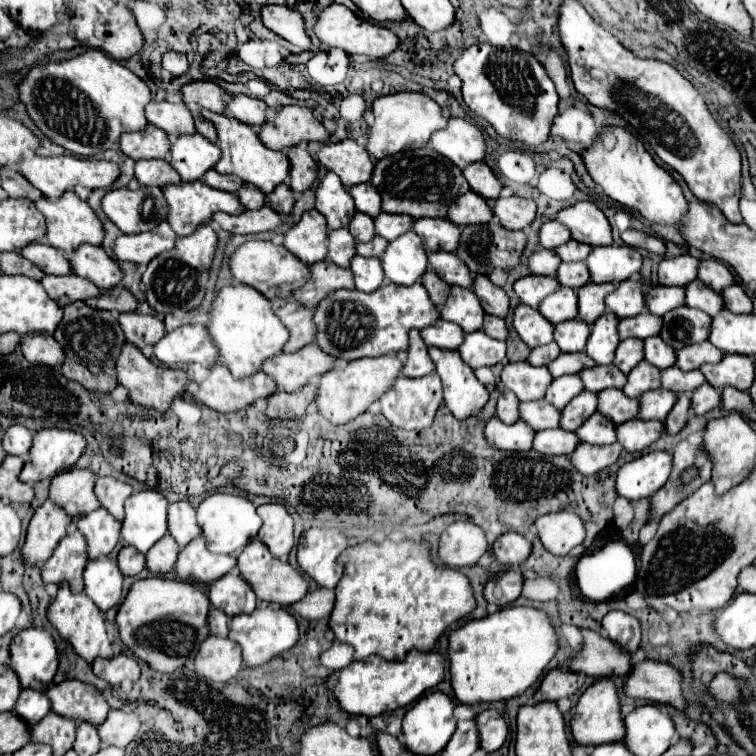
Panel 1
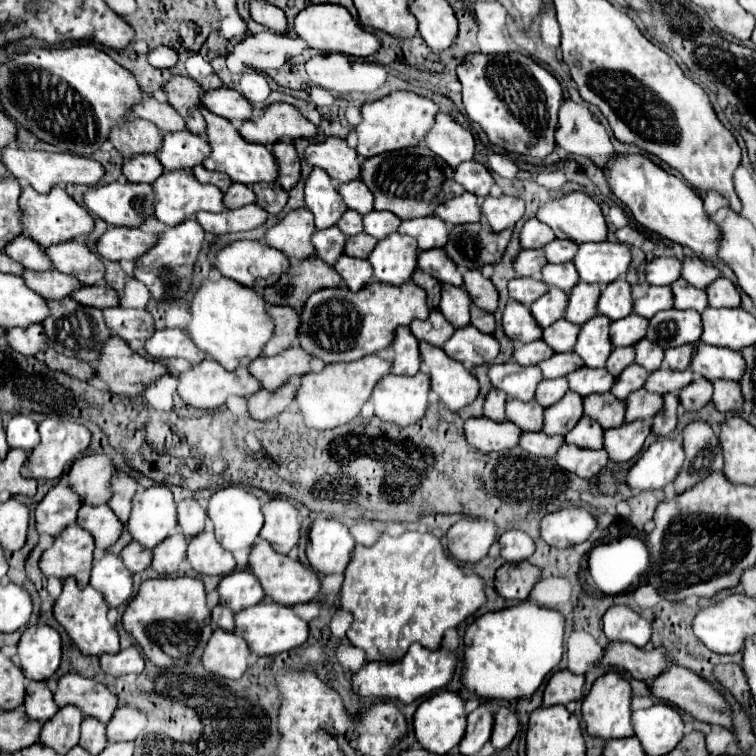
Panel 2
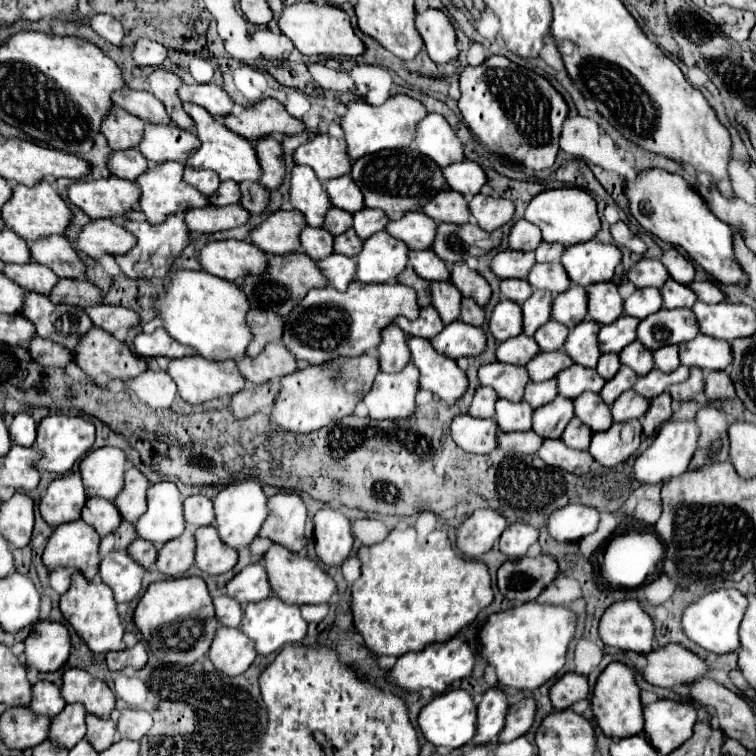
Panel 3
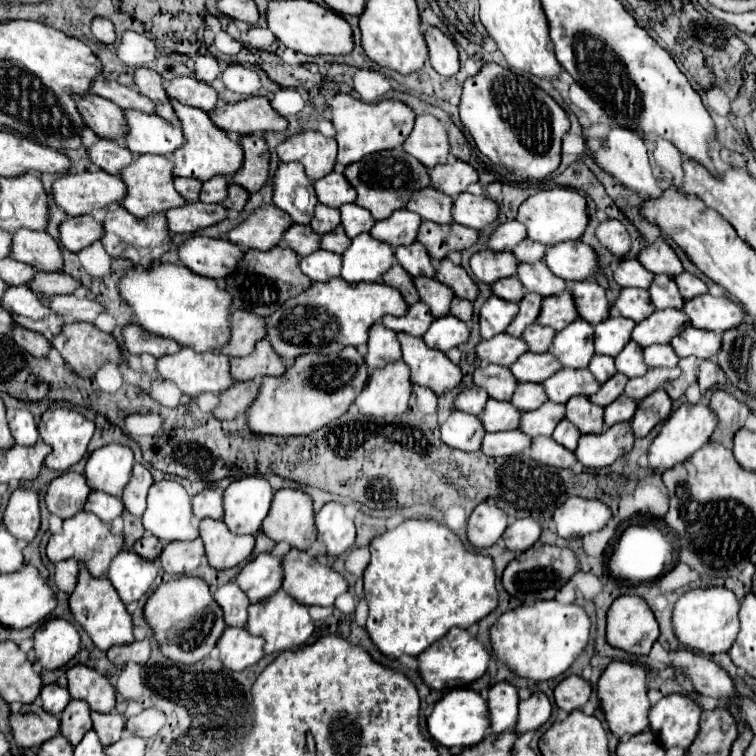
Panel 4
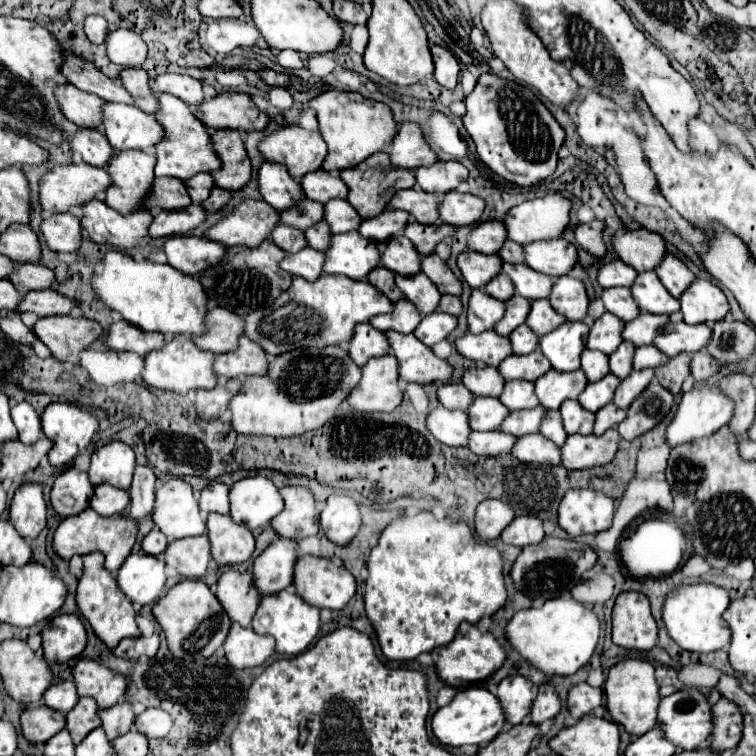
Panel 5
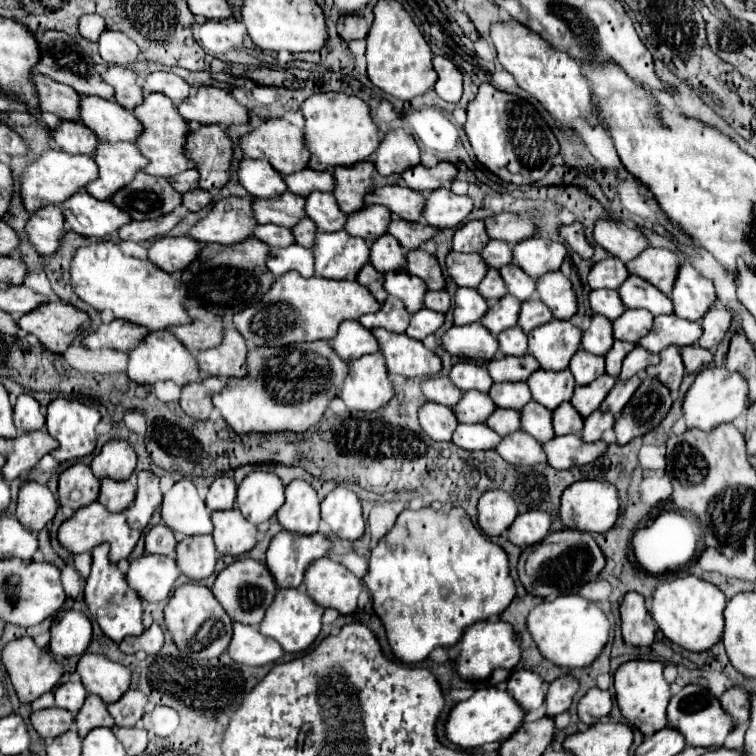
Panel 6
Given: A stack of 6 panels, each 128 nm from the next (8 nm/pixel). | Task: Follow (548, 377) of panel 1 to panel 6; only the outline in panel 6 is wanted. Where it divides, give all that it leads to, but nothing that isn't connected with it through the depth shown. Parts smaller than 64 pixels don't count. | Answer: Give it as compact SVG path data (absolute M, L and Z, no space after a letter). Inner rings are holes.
M458 362L452 370L450 370L450 380L462 390L480 390L484 394L488 394L490 386L494 384L488 370L476 362Z

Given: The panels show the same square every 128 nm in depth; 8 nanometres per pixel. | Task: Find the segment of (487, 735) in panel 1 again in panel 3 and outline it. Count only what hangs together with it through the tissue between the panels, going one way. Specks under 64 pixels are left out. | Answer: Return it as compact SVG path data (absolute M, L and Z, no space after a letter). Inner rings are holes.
M524 698L524 700L512 704L506 714L506 724L500 732L498 742L504 744L504 742L512 742L512 740L524 736L534 722L534 712L536 712L536 702L532 698Z

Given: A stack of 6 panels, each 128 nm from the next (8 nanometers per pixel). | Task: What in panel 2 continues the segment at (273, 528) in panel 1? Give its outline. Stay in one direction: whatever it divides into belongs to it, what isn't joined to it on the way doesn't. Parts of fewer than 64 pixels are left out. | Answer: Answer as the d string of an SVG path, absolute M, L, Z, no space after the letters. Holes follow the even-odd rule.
M274 498L262 506L266 518L260 538L264 538L276 552L288 554L300 540L300 522L298 510L290 500Z

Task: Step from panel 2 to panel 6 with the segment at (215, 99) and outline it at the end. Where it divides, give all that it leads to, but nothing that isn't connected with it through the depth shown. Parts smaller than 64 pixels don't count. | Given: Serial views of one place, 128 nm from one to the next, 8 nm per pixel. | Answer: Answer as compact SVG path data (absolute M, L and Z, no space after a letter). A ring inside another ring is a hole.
M152 72L144 84L142 84L144 92L146 94L152 94L152 92L162 92L166 94L170 100L174 100L176 104L180 104L182 100L186 100L190 96L190 90L192 86L182 80L180 76L172 74L172 72Z

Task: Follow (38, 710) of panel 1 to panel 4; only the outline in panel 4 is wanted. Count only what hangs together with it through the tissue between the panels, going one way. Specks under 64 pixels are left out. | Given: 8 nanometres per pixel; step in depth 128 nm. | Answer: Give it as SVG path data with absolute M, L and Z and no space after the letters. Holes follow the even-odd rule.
M46 684L46 686L42 686L40 700L42 700L42 708L46 712L50 712L52 716L58 716L68 706L70 694L68 694L68 688L64 688L64 686Z

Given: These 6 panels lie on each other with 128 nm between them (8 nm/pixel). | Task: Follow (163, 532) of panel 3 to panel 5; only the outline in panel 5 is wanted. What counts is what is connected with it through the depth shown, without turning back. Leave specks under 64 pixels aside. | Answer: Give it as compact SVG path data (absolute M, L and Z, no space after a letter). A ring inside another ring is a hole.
M172 476L162 488L156 490L152 522L166 534L168 542L206 534L206 518L200 516L192 486L178 476Z

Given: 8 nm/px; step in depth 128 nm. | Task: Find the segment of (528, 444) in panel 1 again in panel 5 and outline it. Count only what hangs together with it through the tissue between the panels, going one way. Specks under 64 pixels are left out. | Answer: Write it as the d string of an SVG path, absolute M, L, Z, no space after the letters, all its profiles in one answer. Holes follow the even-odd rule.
M444 406L428 414L428 430L446 446L468 446L468 436L472 432L464 410L446 410Z

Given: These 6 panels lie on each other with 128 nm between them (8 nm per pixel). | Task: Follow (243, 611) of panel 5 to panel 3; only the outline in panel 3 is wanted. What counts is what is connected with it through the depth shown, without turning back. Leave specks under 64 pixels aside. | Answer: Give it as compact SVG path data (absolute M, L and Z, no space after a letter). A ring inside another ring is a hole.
M218 596L214 598L214 608L216 608L216 618L220 624L228 628L238 628L242 620L242 606L228 598L228 596Z

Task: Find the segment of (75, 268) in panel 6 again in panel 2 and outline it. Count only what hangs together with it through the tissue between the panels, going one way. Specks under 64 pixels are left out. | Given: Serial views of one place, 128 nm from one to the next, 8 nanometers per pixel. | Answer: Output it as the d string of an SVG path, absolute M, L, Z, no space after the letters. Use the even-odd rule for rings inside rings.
M204 280L202 286L192 294L190 314L192 322L184 330L192 334L192 340L198 348L220 362L226 370L248 366L256 356L262 354L262 348L274 336L274 322L268 316L264 298L252 288L238 284L236 280Z

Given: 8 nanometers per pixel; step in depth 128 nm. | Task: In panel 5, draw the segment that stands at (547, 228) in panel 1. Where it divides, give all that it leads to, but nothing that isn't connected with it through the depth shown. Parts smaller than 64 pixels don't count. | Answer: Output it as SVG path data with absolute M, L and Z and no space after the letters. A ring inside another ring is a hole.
M494 220L494 222L482 222L472 228L468 236L468 246L474 252L496 254L506 240L508 240L506 226L502 224L502 220Z

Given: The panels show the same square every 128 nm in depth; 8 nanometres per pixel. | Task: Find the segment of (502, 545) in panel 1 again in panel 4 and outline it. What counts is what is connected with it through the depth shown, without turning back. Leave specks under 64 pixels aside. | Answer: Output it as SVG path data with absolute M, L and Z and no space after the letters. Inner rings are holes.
M516 520L502 534L504 546L510 552L526 552L540 538L540 524L536 520Z

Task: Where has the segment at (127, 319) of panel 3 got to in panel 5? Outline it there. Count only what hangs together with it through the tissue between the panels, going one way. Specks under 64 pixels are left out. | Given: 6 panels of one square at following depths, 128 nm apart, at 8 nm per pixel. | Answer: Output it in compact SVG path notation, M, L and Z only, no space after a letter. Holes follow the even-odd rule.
M48 288L48 290L32 290L20 302L22 312L34 312L40 318L44 318L44 316L66 316L66 314L72 314L72 310L76 306L78 306L76 300L56 292L52 288Z

